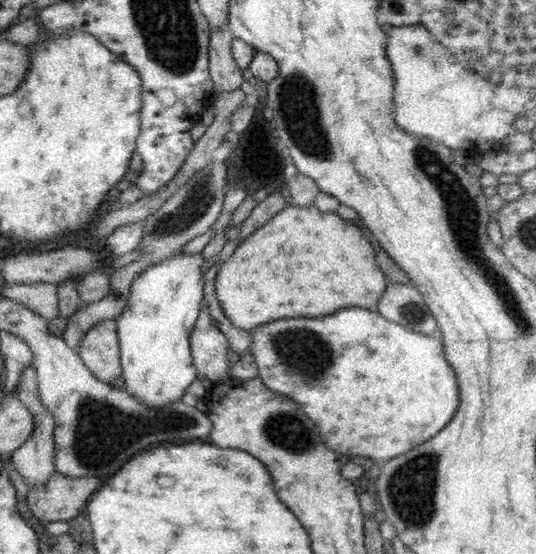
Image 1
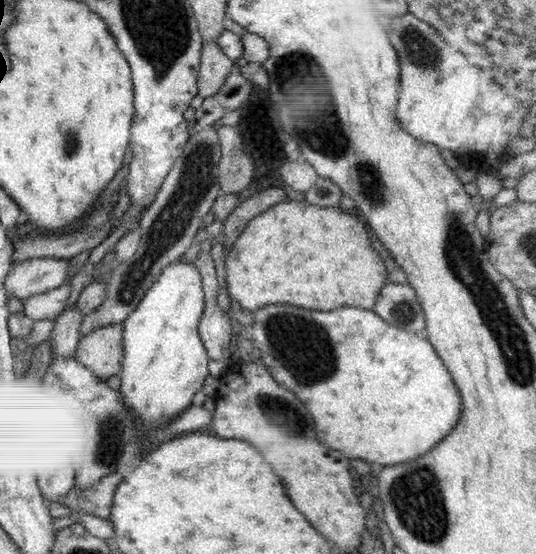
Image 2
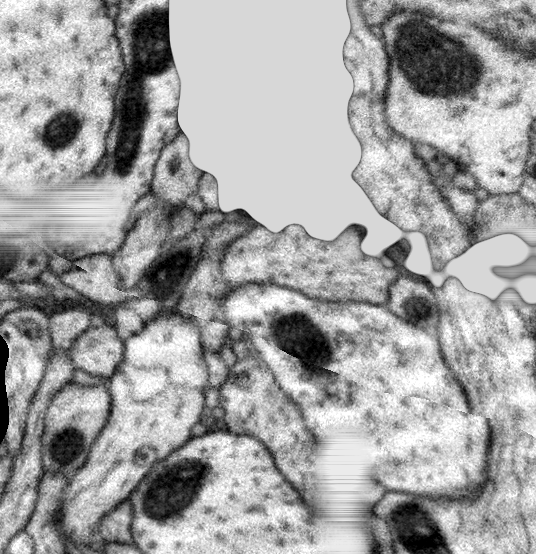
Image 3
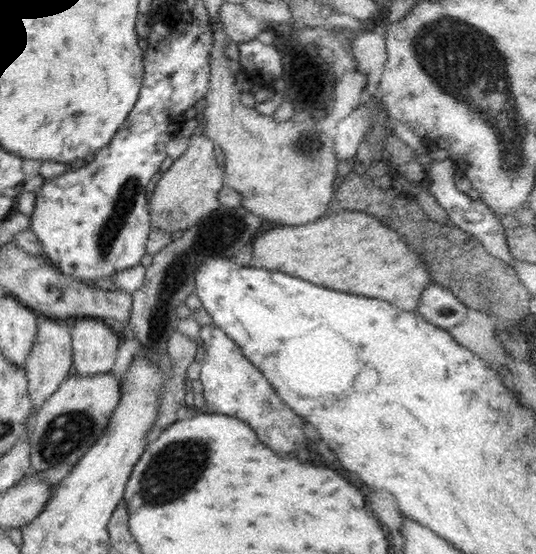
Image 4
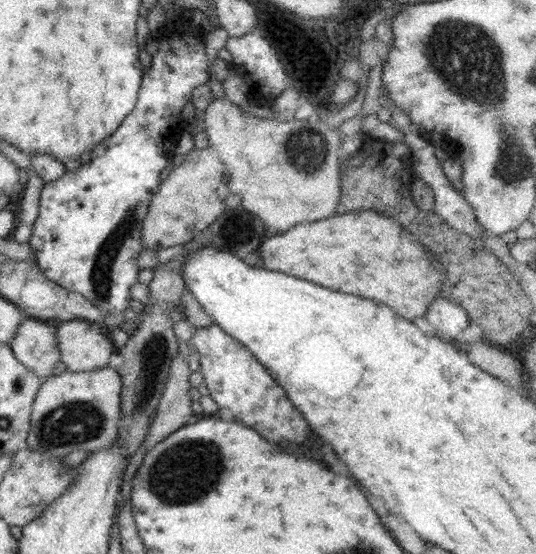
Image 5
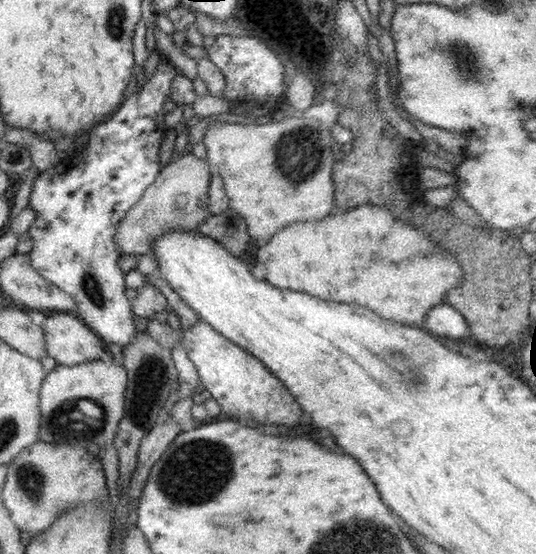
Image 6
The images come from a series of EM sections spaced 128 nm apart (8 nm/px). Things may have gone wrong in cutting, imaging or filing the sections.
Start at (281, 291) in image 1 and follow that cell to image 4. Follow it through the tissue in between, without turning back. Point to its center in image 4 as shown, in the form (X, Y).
(364, 258)

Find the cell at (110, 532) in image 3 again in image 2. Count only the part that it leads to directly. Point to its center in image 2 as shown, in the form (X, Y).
(99, 500)

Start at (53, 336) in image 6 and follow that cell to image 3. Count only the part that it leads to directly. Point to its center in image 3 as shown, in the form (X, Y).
(99, 352)

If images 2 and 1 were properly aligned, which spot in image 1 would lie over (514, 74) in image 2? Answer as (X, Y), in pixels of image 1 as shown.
(526, 75)

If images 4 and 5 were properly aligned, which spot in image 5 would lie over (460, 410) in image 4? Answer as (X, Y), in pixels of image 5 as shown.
(457, 414)

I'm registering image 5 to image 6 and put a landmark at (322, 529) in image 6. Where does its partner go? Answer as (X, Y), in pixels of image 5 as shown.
(326, 543)

